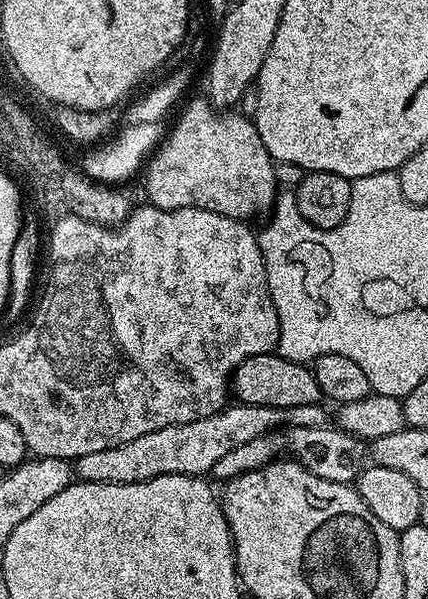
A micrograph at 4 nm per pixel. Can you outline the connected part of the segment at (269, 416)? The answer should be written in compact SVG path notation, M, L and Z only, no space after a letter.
M322 403L312 405L296 405L295 407L265 407L264 405L227 405L212 417L204 417L200 421L188 421L184 425L168 425L164 429L156 429L156 433L144 433L144 437L136 437L136 441L123 443L121 447L99 449L96 453L84 453L84 457L73 460L72 471L83 483L143 483L161 475L197 475L205 476L213 472L216 461L224 457L236 445L244 445L244 441L252 441L252 437L273 432L275 429L291 427L324 427L331 422L332 415L325 411Z

